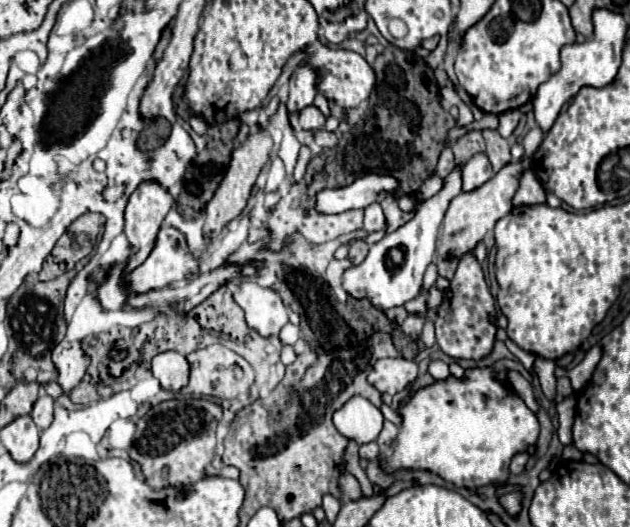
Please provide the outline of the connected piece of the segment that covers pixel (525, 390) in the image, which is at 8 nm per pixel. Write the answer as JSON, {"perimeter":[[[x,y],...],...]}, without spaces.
{"perimeter":[[[504,371],[504,373],[506,373],[506,377],[508,377],[512,389],[524,399],[524,403],[528,405],[528,409],[532,409],[534,413],[538,413],[538,411],[540,411],[540,405],[538,405],[538,401],[534,399],[534,391],[532,391],[530,381],[526,381],[518,371]]]}

